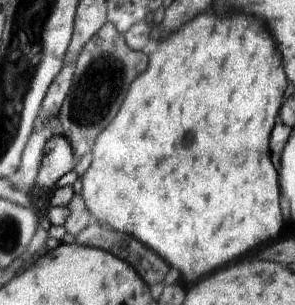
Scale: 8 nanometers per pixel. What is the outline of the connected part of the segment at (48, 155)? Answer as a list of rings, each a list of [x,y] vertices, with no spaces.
[[[61,133],[46,141],[35,190],[52,189],[66,173],[74,170],[77,160],[70,141]]]

